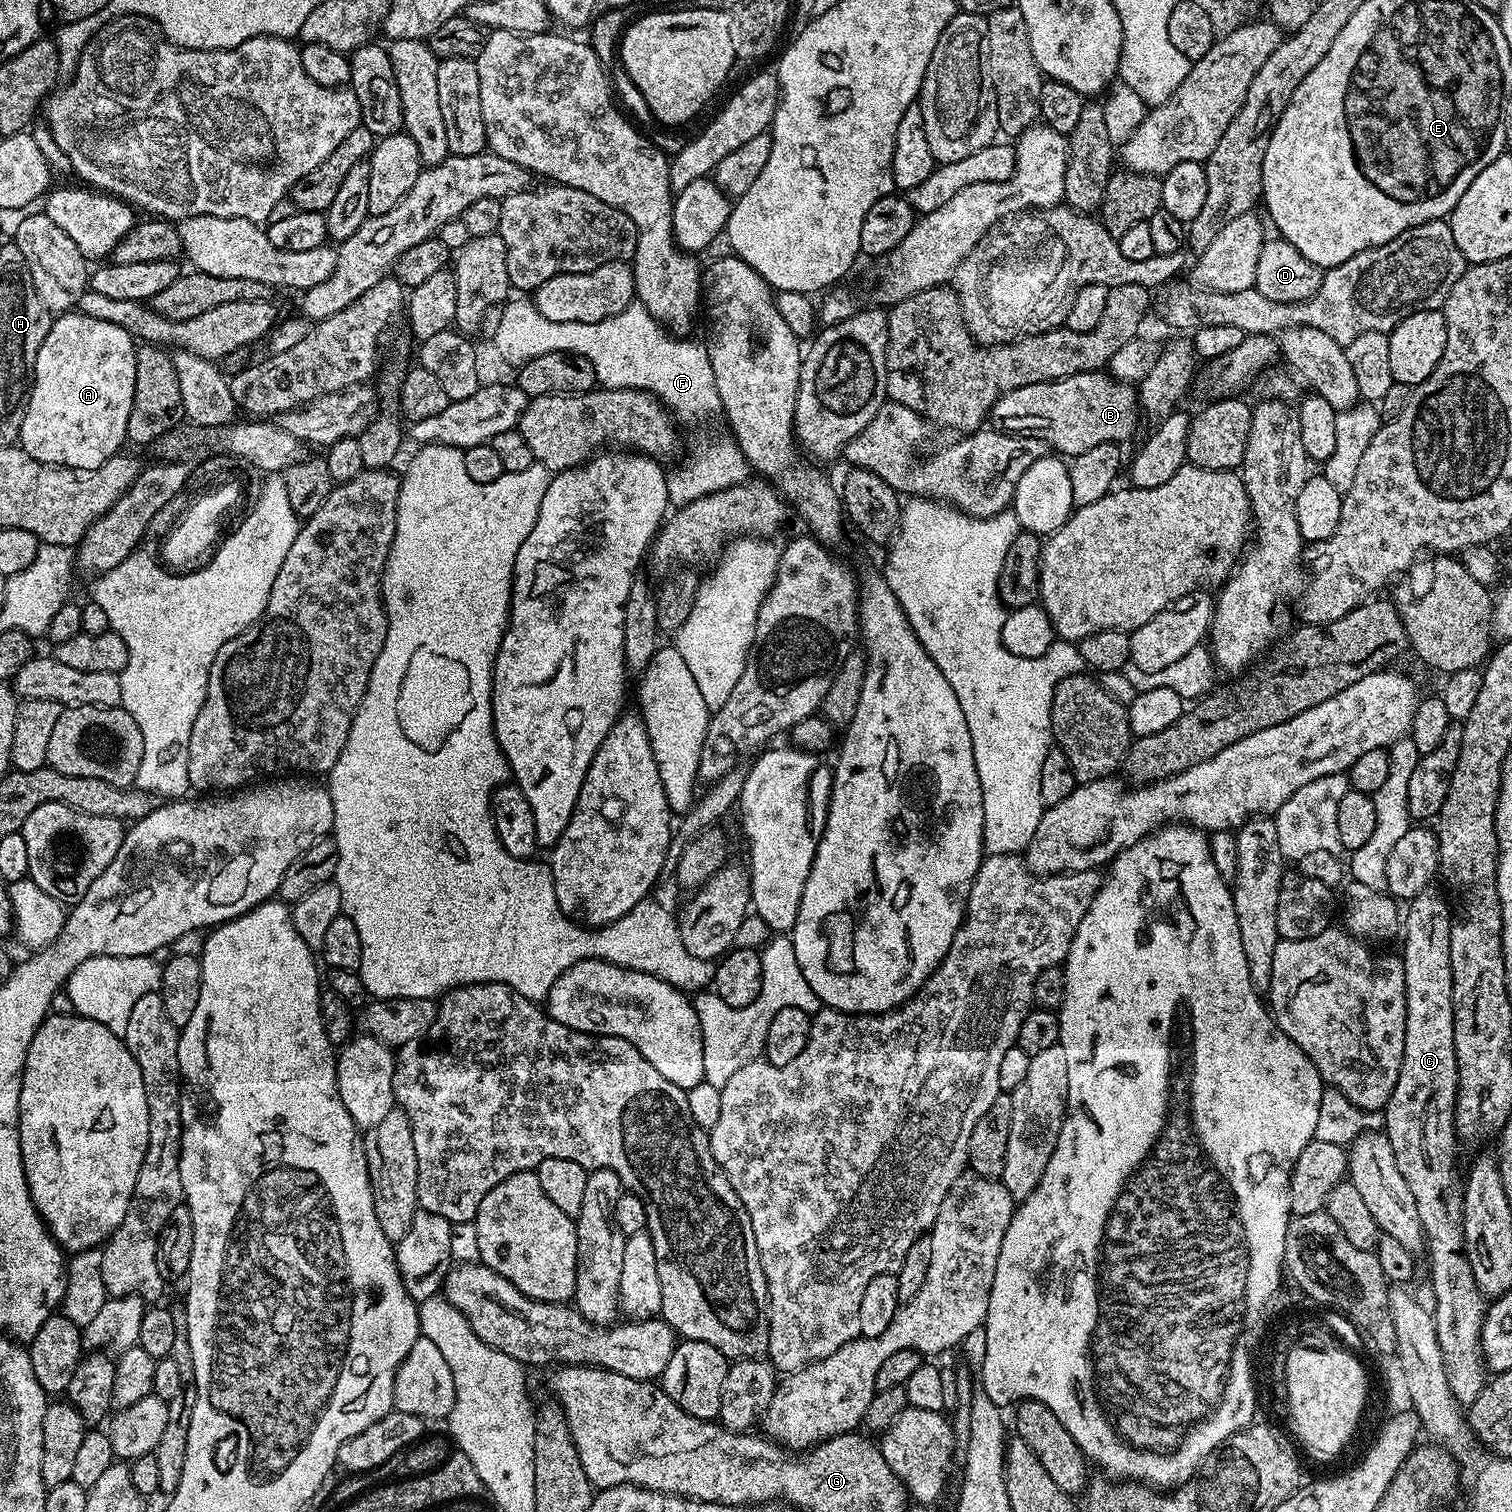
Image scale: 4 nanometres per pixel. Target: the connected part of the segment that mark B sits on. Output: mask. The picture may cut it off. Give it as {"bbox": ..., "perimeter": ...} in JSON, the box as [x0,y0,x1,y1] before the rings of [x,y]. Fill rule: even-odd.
{"bbox":[990,370,1142,458],"perimeter":[[[1101,370],[1012,390],[992,408],[990,424],[997,432],[1039,438],[1047,447],[1049,444],[1057,448],[1052,450],[1071,458],[1086,454],[1086,450],[1094,450],[1094,446],[1119,445],[1120,440],[1130,439],[1136,432],[1140,414],[1142,407],[1137,389]]]}

